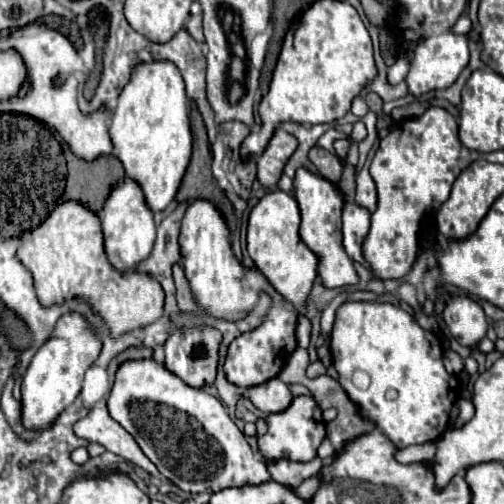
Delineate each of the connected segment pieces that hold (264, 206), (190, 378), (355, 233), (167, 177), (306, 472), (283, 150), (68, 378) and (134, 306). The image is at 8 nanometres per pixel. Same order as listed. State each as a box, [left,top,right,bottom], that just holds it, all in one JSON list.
[[248,189,318,313],[166,327,222,387],[342,203,370,271],[110,61,192,211],[268,457,322,489],[256,129,296,189],[22,311,102,429],[18,201,164,337]]

